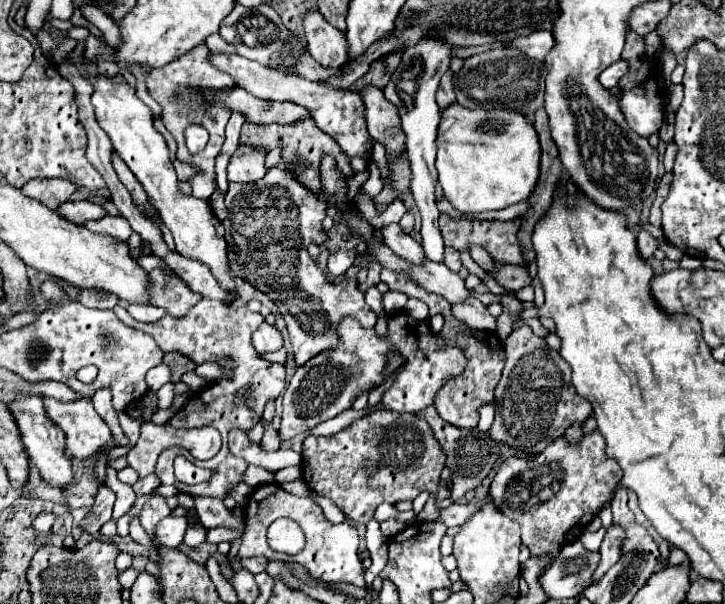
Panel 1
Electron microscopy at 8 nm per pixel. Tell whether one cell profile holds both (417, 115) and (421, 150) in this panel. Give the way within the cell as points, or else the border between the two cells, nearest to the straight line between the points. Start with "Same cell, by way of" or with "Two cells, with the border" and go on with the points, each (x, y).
Same cell, by way of (415, 150)

